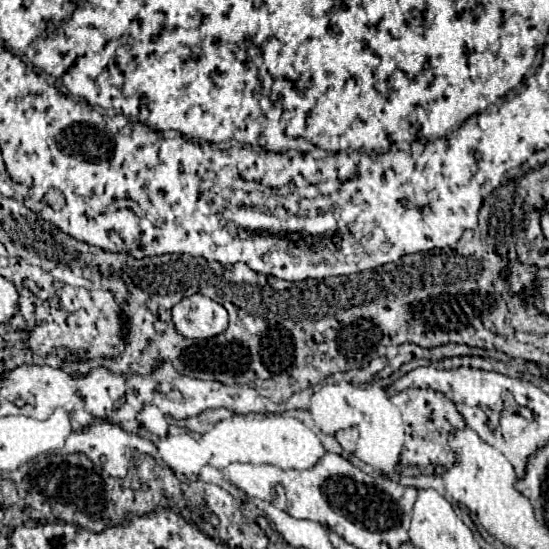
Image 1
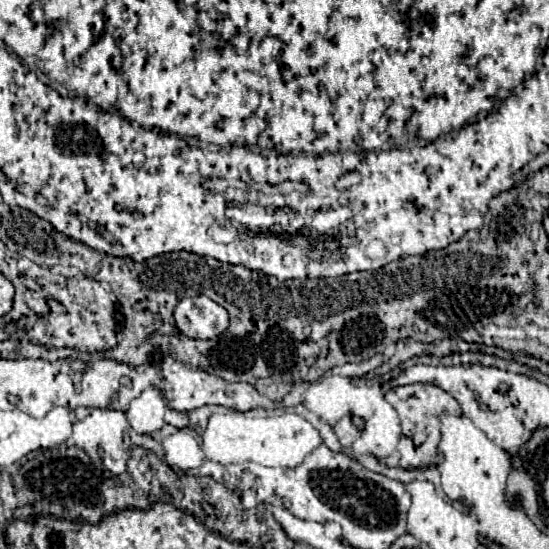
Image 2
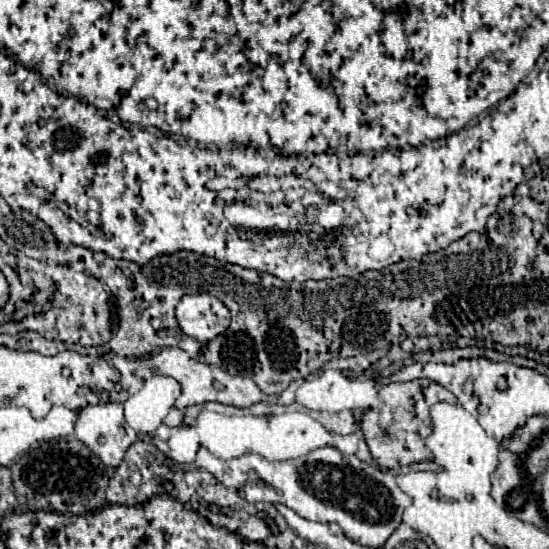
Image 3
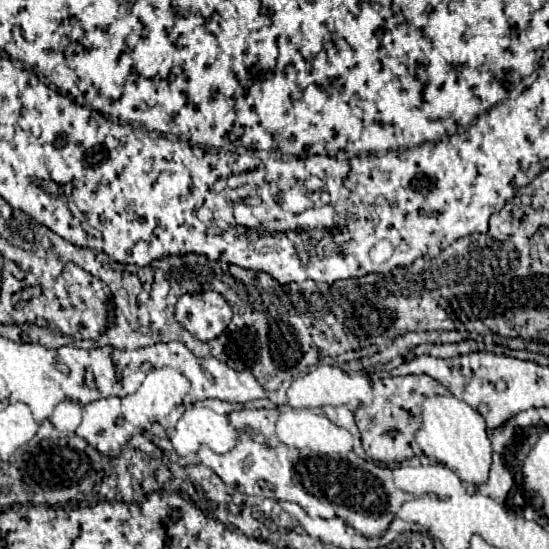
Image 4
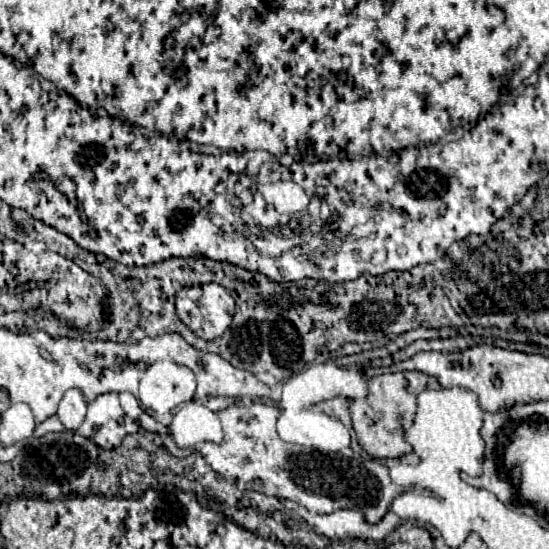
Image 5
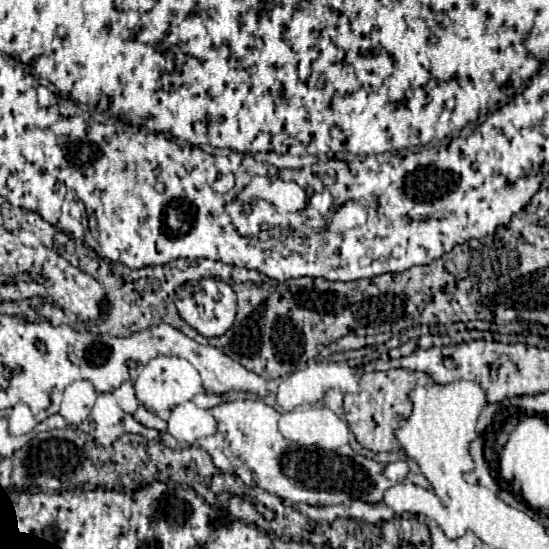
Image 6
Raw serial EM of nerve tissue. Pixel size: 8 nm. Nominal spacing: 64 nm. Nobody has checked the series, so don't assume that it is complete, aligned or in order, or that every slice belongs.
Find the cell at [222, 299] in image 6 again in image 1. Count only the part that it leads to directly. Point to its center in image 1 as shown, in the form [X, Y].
[198, 317]

